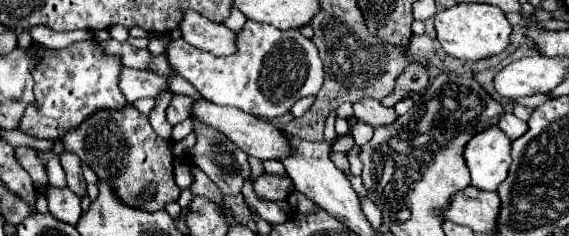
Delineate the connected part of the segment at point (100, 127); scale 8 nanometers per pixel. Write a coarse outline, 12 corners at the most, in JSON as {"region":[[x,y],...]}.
{"region":[[132,105],[98,111],[66,151],[128,207],[178,201],[172,141]]}

